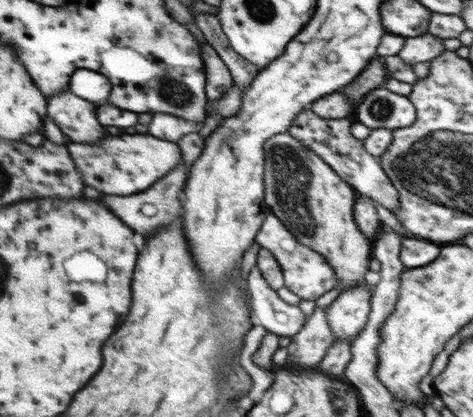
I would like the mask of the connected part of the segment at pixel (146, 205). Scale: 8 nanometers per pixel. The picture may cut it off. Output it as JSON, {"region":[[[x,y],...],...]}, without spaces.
{"region":[[[185,161],[181,162],[169,171],[162,179],[159,179],[154,185],[151,185],[144,191],[122,197],[116,195],[104,195],[102,201],[106,203],[106,207],[128,225],[132,227],[136,233],[140,233],[142,237],[151,237],[158,229],[162,229],[165,225],[175,223],[181,212],[182,206],[182,191],[187,180],[187,173],[190,171],[188,164]]]}

